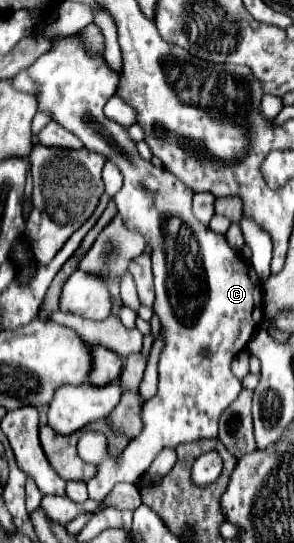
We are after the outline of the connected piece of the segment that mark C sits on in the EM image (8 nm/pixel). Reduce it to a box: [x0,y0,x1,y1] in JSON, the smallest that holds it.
[29,39,263,501]

